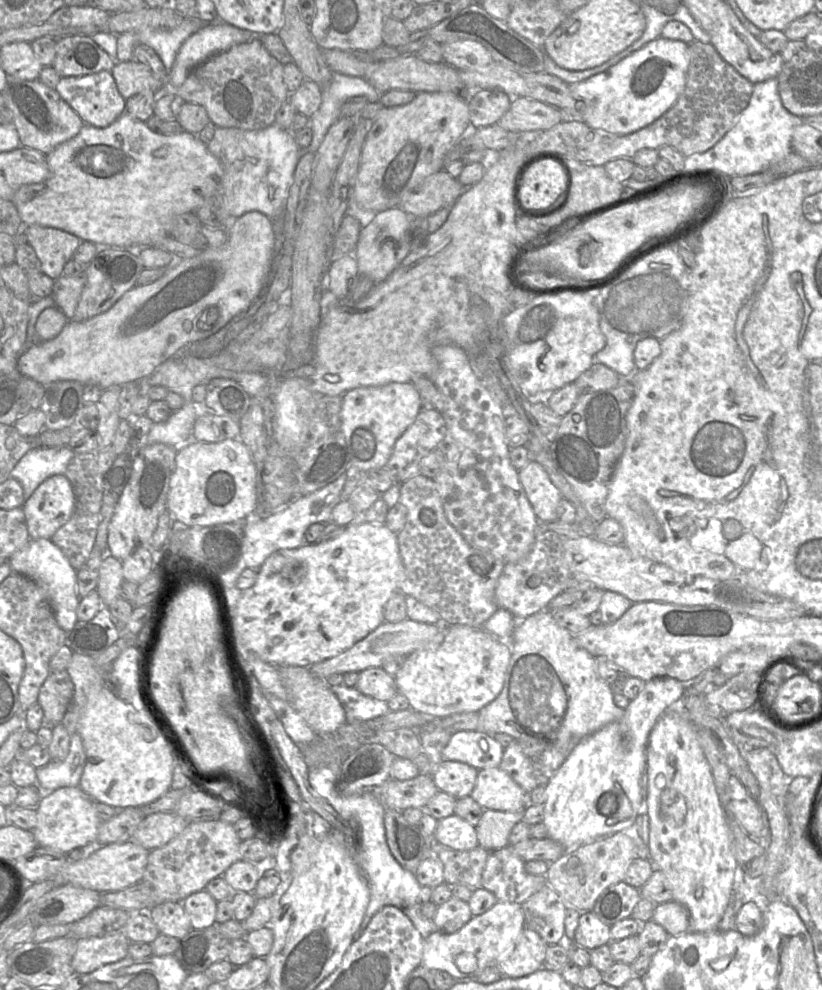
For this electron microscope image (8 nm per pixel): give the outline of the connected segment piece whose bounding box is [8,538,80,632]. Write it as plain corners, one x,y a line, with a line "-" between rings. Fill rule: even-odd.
30,539
28,543
11,555
8,560
12,573
27,576
39,583
47,592
59,626
70,632
75,626
79,596
77,595
77,570
75,570
61,549
51,539

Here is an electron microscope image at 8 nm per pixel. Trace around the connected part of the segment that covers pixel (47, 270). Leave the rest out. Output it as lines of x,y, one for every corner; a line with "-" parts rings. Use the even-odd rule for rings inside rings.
23,225
20,234
34,249
41,271
54,281
62,275
64,265
82,242
63,230
39,225

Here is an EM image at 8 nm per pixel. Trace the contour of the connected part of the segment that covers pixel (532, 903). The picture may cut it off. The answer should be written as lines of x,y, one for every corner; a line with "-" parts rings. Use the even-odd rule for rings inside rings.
547,886
534,893
521,906
526,929
536,932
549,946
562,941
567,908
557,892

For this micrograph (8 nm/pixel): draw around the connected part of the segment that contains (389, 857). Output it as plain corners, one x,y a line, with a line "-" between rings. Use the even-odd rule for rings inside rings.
374,789
362,795
350,797
329,796
325,799
338,813
341,821
356,834
360,852
364,858
364,874
361,875
364,875
368,881
370,901
359,933
364,931
371,918
385,906
397,906
404,909
414,905
422,905
420,892
423,886
417,881
415,873
404,869
390,852
386,840
385,808

